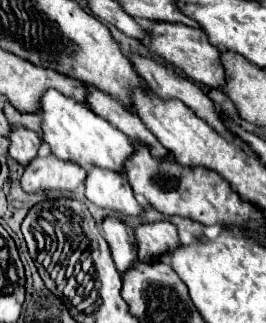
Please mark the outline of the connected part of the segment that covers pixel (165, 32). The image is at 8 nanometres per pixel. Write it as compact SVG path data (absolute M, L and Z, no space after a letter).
M154 22L150 30L150 38L146 40L150 50L160 54L164 60L180 68L188 78L202 82L210 88L224 88L224 66L220 62L220 50L208 42L208 36L204 36L202 30L184 26L184 24L168 24L168 22Z

